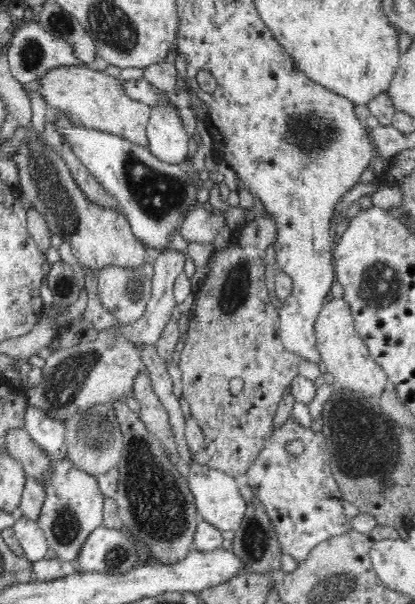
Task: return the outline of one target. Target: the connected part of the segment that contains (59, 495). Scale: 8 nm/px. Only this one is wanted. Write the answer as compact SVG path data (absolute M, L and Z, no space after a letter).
M62 457L54 458L49 471L43 476L47 498L37 523L45 533L49 547L57 552L58 558L75 563L89 535L104 525L105 498L99 490L96 476L77 469L70 460L63 460Z

